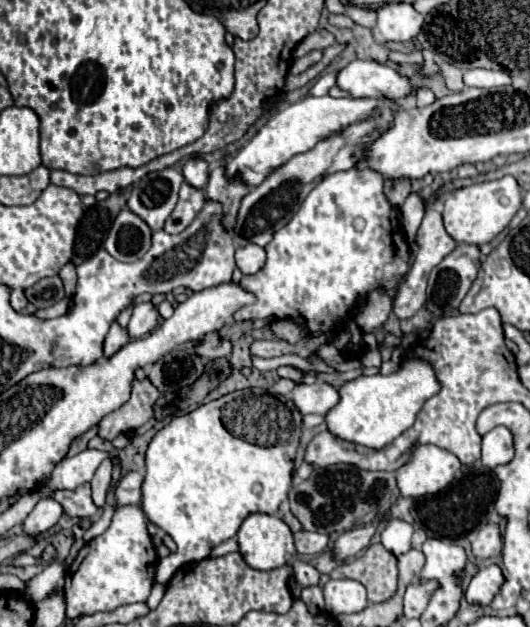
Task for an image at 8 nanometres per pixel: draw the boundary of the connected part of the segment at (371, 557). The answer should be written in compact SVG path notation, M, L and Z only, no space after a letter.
M380 544L368 546L356 558L338 564L330 578L350 578L364 584L368 602L384 602L396 592L396 556Z

